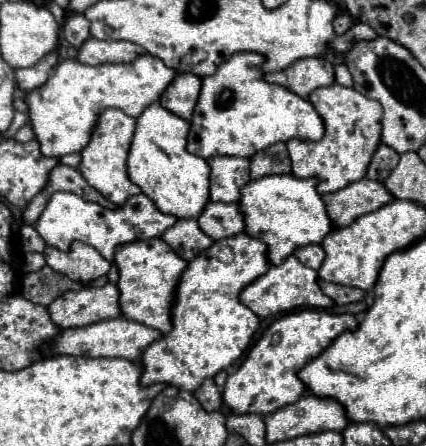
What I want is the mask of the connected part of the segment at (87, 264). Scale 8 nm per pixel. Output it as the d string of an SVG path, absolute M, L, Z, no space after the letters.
M74 242L70 252L62 252L54 246L46 246L44 256L50 268L82 284L96 280L108 274L110 270L110 262L106 258L102 258L92 246L80 244L80 242Z

